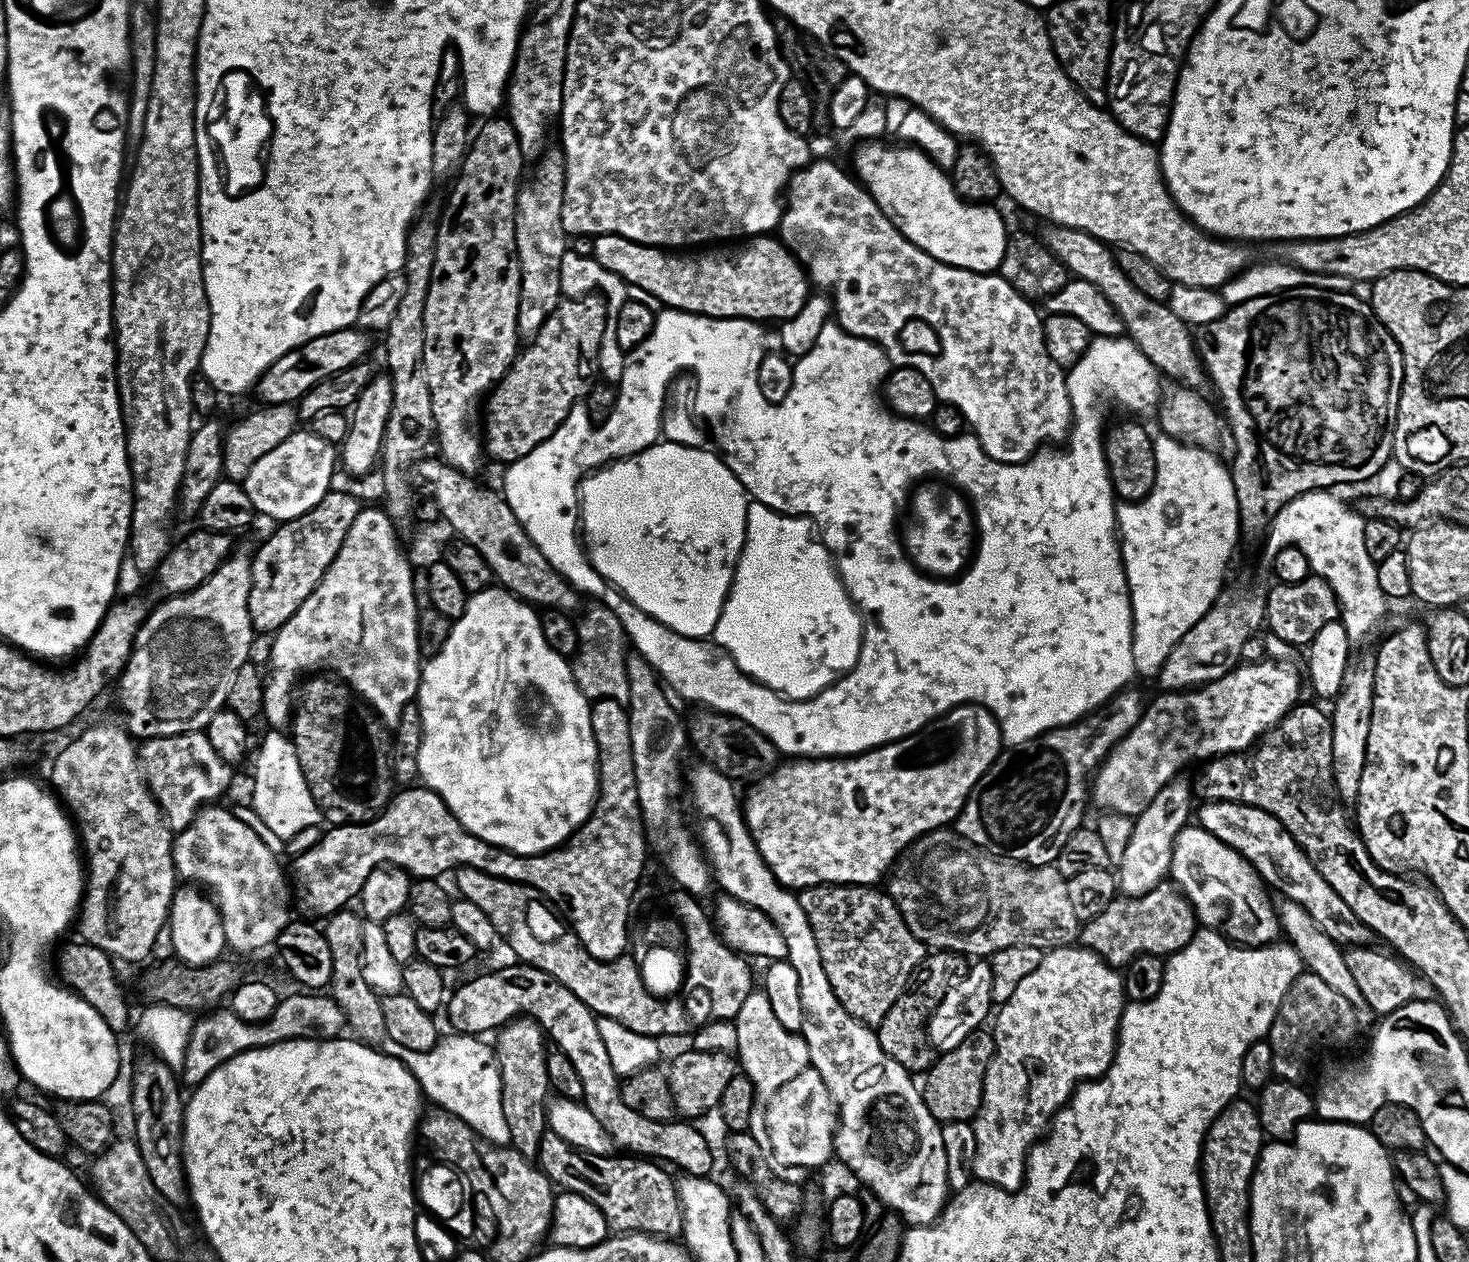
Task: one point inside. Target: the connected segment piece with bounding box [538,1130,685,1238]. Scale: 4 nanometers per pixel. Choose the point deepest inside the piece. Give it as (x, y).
(634, 1195)

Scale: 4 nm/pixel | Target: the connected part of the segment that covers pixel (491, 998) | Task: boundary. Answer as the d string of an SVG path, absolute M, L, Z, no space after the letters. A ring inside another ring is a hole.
M511 963L505 968L484 972L481 976L458 985L453 992L451 989L446 1000L446 1013L448 1012L448 1020L457 1033L491 1033L509 1020L527 1014L539 1022L547 1039L551 1043L553 1040L564 1051L565 1061L569 1065L580 1064L580 1060L588 1060L588 1056L604 1056L610 1051L609 1045L604 1044L600 1037L597 1017L573 992L566 990L562 982L529 964Z

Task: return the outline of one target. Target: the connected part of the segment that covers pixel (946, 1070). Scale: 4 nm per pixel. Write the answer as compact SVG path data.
M979 1028L968 1034L958 1046L943 1051L923 1077L921 1093L930 1114L940 1123L971 1121L981 1106L984 1076L993 1058L995 1037Z

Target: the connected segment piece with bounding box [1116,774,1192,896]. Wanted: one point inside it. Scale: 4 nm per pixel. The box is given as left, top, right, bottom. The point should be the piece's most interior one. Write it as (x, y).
(1147, 860)

